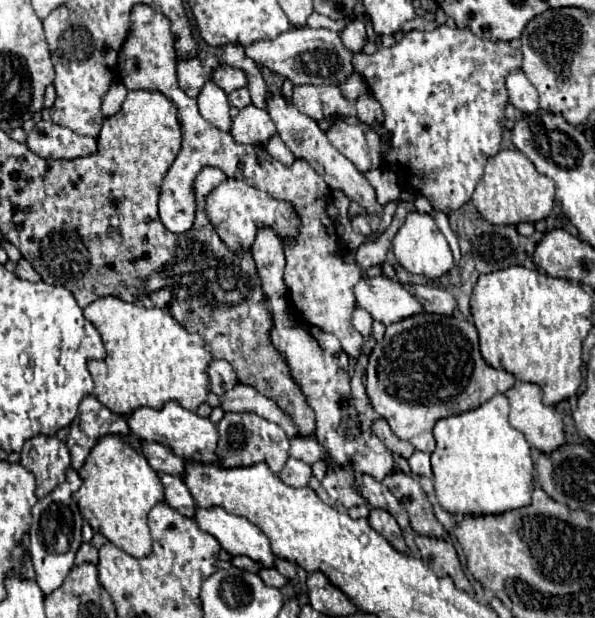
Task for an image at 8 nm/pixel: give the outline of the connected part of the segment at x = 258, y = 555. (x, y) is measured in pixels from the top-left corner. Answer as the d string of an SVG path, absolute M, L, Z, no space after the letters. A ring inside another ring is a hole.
M197 508L195 522L199 528L221 544L231 556L249 556L263 568L273 568L275 556L269 546L269 538L247 518L227 512L225 508Z

